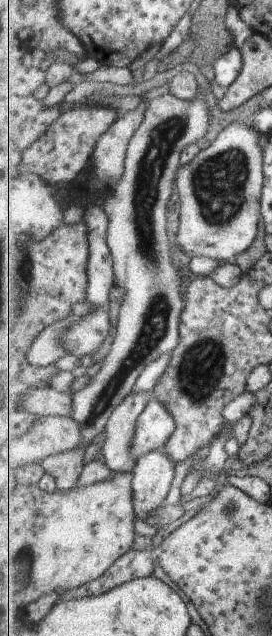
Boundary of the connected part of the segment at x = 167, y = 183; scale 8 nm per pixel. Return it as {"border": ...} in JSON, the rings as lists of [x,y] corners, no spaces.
{"border":[[[198,90],[193,100],[176,97],[172,93],[154,98],[147,104],[145,120],[140,129],[130,140],[125,170],[120,183],[115,187],[114,193],[104,200],[102,204],[109,217],[107,242],[113,257],[113,268],[116,285],[127,292],[119,308],[117,321],[117,334],[111,345],[110,351],[103,360],[100,371],[91,379],[88,386],[72,394],[72,416],[79,421],[83,431],[83,445],[76,450],[62,452],[58,455],[48,456],[42,461],[45,471],[56,478],[57,489],[62,492],[74,489],[82,469],[84,469],[84,448],[90,444],[96,435],[107,429],[108,420],[113,416],[122,400],[133,391],[142,372],[156,361],[162,354],[174,351],[181,340],[181,315],[185,311],[184,295],[180,294],[180,275],[174,269],[170,259],[170,239],[168,239],[168,203],[172,203],[176,196],[177,171],[180,169],[181,157],[190,144],[195,144],[208,133],[210,129],[210,110],[212,93]]]}

